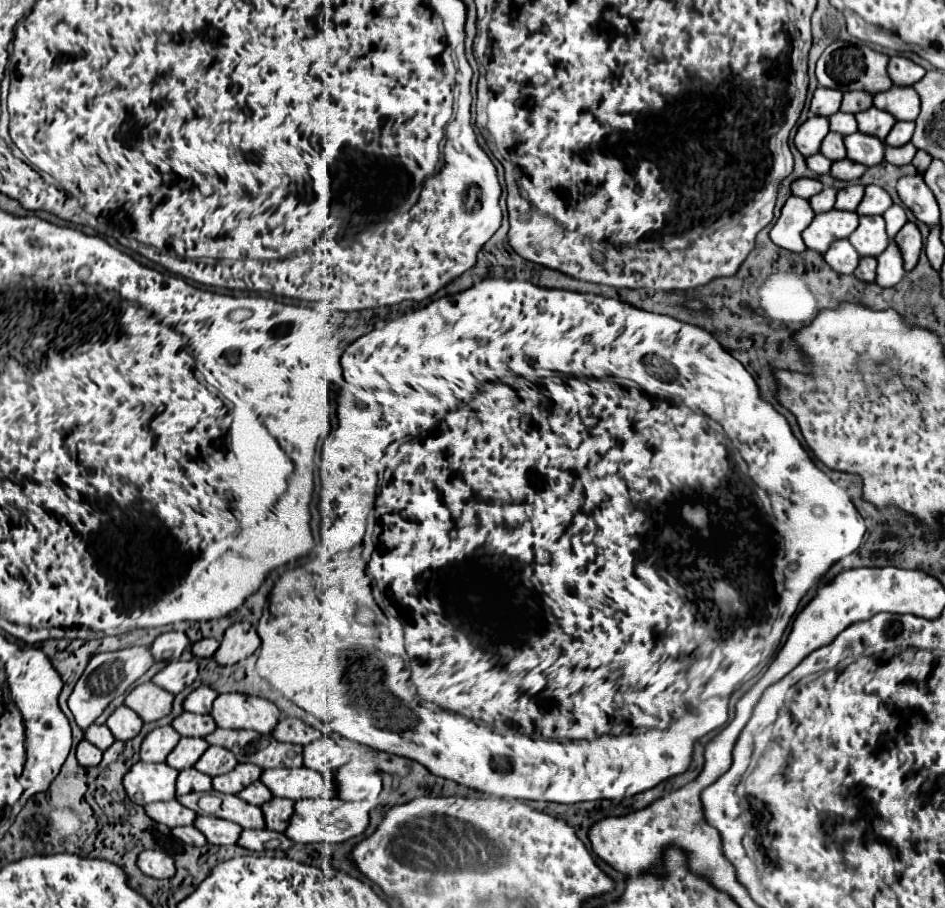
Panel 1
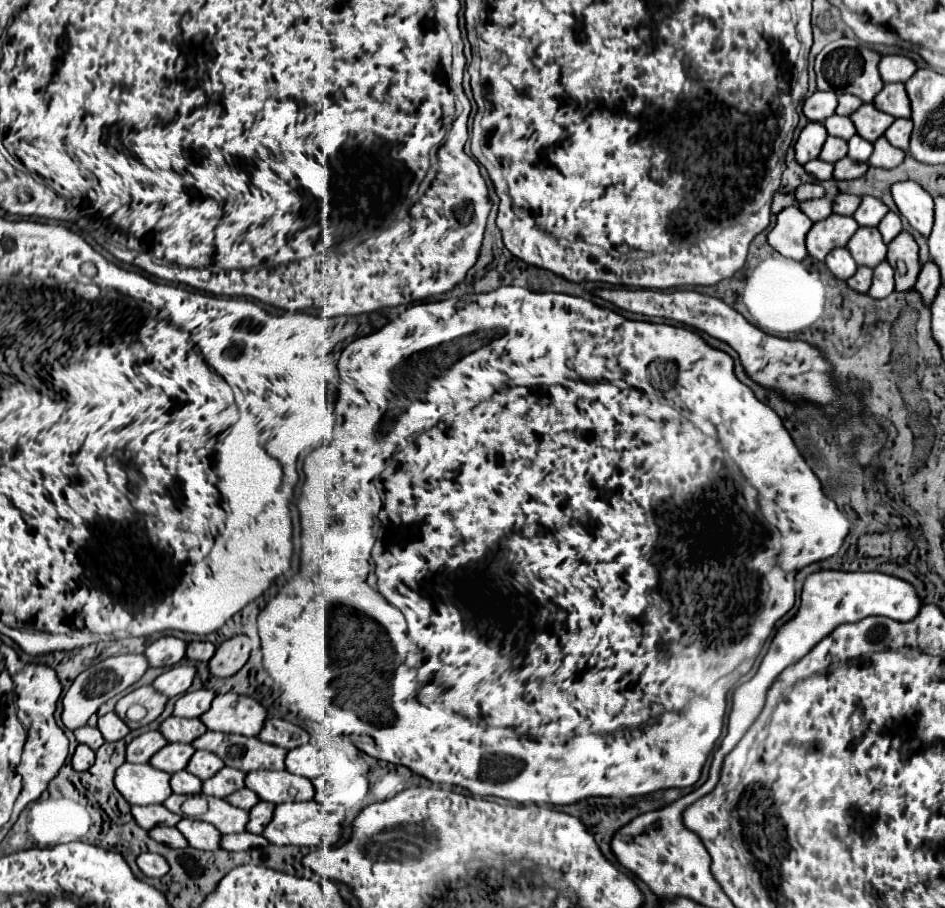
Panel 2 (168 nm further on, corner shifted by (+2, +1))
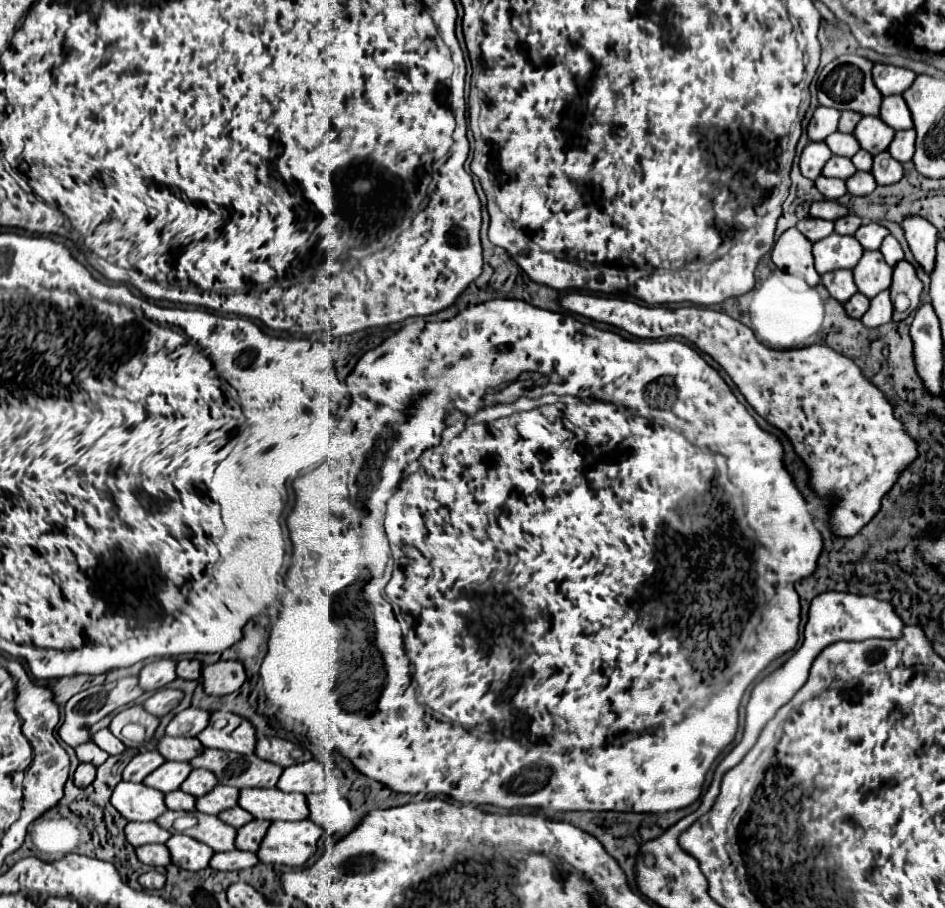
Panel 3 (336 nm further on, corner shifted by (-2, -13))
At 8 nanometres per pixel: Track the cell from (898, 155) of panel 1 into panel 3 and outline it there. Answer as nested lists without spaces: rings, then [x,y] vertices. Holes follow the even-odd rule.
[[[881,152],[873,158],[873,176],[877,180],[877,184],[895,184],[901,180],[903,176],[903,166],[891,158],[889,152]]]

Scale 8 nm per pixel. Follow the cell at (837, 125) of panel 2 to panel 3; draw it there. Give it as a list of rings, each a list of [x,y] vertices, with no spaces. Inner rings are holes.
[[[833,132],[825,144],[829,146],[829,150],[835,156],[845,156],[845,158],[853,158],[859,152],[859,142],[853,138],[853,134],[843,134],[843,132]]]

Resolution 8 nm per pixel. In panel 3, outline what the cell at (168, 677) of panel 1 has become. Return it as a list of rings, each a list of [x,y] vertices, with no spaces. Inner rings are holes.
[[[161,688],[161,690],[157,690],[151,698],[147,698],[147,700],[143,702],[143,708],[145,708],[149,714],[161,718],[161,716],[165,716],[167,712],[171,712],[171,710],[181,702],[181,698],[183,698],[183,692],[181,692],[181,690]]]

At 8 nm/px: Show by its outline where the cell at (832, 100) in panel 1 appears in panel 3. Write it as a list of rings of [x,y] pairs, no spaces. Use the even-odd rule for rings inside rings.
[[[819,106],[809,122],[809,138],[815,140],[815,142],[823,142],[829,134],[833,134],[837,130],[837,122],[839,122],[839,110],[835,108],[825,108],[825,106]]]

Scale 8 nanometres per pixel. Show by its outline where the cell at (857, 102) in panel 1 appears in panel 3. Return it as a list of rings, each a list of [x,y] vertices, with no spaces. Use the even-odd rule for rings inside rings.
[[[841,112],[839,130],[841,130],[841,132],[853,132],[859,120],[861,120],[861,116],[859,116],[857,112]]]

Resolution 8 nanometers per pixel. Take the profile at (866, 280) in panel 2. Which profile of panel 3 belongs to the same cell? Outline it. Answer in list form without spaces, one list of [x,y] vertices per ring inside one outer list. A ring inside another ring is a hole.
[[[857,292],[855,296],[851,296],[851,298],[845,302],[845,312],[847,312],[847,316],[851,316],[851,318],[861,318],[867,310],[869,310],[869,298],[865,298],[861,292]]]

